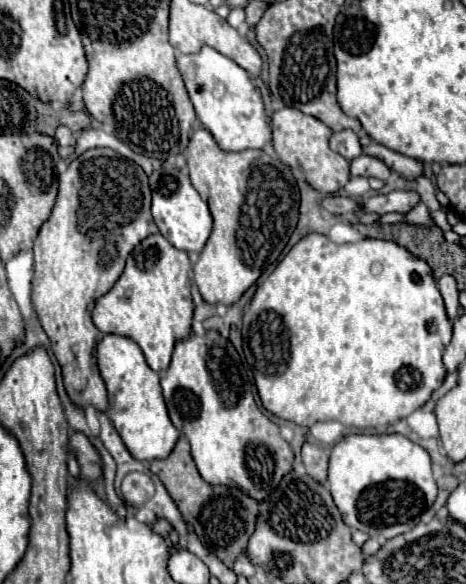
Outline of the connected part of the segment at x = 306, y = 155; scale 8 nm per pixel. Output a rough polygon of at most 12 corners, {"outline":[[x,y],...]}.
{"outline":[[283,107],[273,147],[313,189],[331,195],[349,181],[349,161],[329,149],[323,121]]}

